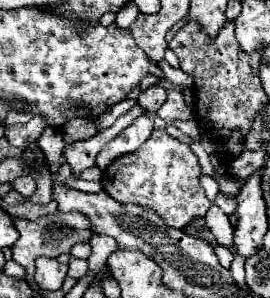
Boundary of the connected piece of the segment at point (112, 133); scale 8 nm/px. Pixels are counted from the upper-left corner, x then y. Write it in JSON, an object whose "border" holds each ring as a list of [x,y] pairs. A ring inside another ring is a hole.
{"border":[[[136,105],[128,113],[118,117],[112,127],[96,133],[94,137],[84,139],[84,141],[66,143],[64,149],[62,149],[62,161],[66,161],[72,167],[72,175],[78,178],[84,169],[92,167],[94,161],[96,161],[96,155],[102,151],[102,147],[108,145],[116,135],[120,135],[142,113],[144,113],[144,109],[140,105]]]}

